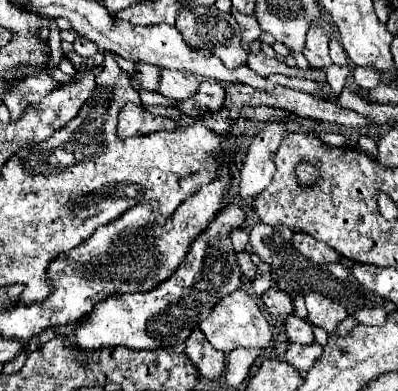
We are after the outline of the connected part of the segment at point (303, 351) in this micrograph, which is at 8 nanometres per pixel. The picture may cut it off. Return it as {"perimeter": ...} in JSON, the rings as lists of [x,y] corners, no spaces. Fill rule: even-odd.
{"perimeter":[[[314,340],[312,344],[304,344],[304,346],[292,344],[292,346],[288,348],[288,352],[286,352],[284,358],[286,358],[290,364],[294,364],[300,372],[308,372],[320,356],[322,356],[322,346]]]}

